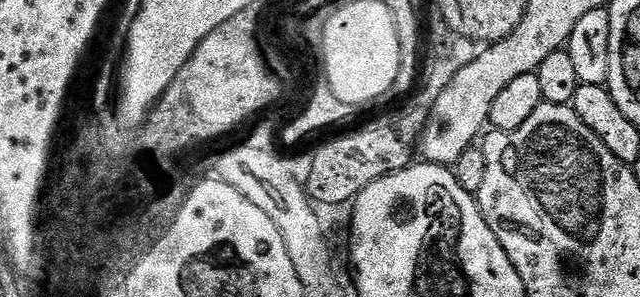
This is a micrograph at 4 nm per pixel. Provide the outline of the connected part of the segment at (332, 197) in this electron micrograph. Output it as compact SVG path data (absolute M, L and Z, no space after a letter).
M397 113L394 117L377 117L362 129L329 141L313 157L309 174L303 177L305 192L310 202L321 205L345 205L357 198L371 183L390 172L405 169L415 157L426 114Z

